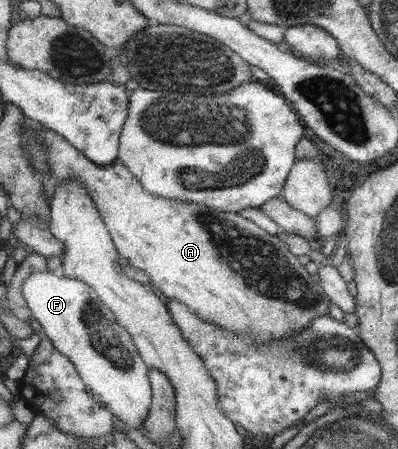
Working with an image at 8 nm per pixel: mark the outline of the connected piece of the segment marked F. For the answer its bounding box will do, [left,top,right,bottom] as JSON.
[22,271,151,429]

